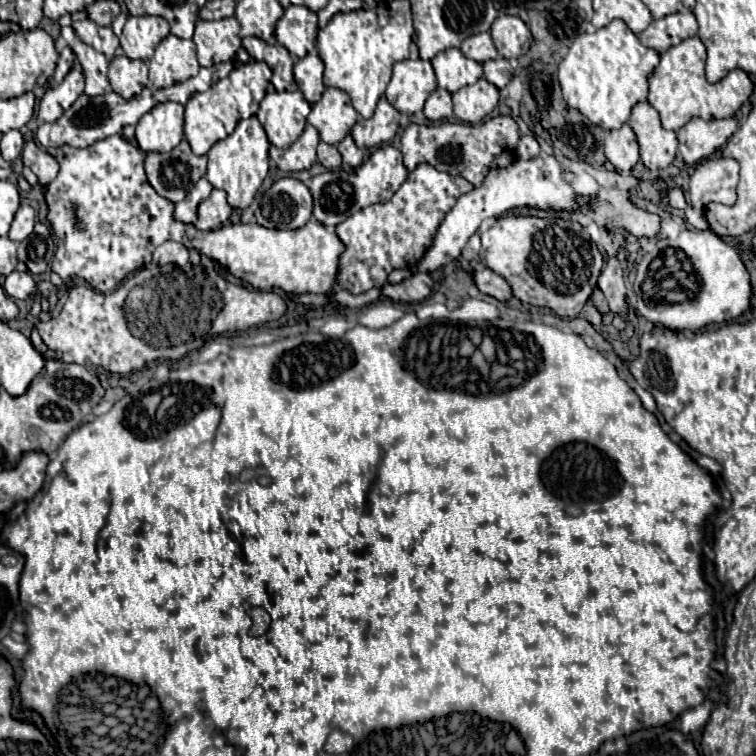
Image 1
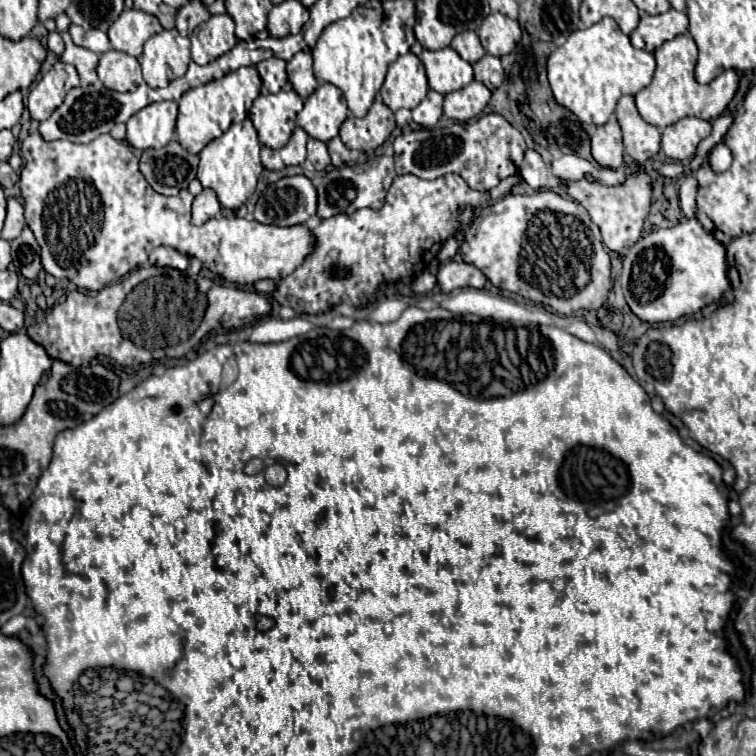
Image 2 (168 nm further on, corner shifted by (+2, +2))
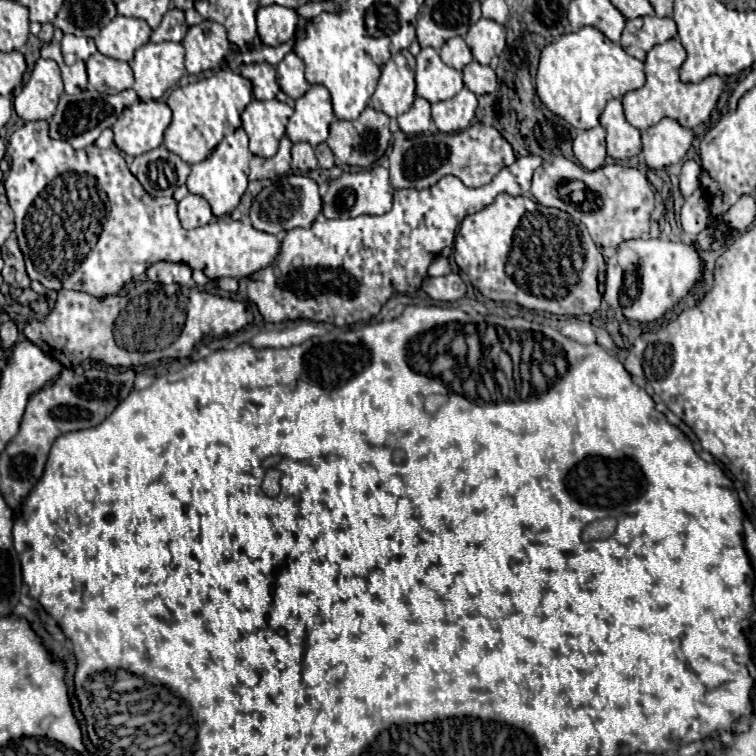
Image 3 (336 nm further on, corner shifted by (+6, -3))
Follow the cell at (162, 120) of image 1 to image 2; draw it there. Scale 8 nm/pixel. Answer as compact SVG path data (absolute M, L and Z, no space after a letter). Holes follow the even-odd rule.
M176 101L150 103L132 115L126 123L126 141L136 149L160 149L166 147L174 135L178 119Z

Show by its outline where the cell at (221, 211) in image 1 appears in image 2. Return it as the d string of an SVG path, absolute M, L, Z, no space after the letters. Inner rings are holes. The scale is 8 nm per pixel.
M204 189L192 203L192 223L202 225L208 219L216 217L220 213L220 201L216 199L214 191Z

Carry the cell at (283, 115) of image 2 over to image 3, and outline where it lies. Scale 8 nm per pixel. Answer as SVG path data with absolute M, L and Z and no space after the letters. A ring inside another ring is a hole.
M252 100L242 112L242 128L250 138L250 152L260 158L272 158L292 112L288 104L278 100Z

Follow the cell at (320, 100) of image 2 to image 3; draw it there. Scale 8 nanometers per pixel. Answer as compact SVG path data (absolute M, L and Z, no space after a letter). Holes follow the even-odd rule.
M316 84L296 100L294 114L288 120L286 136L292 142L308 142L318 146L328 138L328 126L334 120L330 92Z

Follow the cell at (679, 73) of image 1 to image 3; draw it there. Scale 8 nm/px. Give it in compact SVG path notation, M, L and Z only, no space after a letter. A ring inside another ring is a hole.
M678 38L666 40L664 44L658 44L648 52L648 56L644 60L646 84L642 88L626 92L622 96L624 116L634 128L646 130L646 128L658 124L662 118L672 118L684 128L694 128L710 118L710 112L714 110L714 106L724 90L724 82L720 76L708 76L698 84L684 84L678 76L678 70L684 60L686 60L686 50L682 48Z

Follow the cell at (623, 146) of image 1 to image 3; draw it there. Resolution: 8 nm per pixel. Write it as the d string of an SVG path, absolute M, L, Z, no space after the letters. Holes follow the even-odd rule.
M602 126L582 130L572 140L574 156L578 158L578 162L586 170L596 170L596 168L600 168L604 164L604 160L606 160L606 144L604 144L604 140L606 140L606 132L604 132Z

